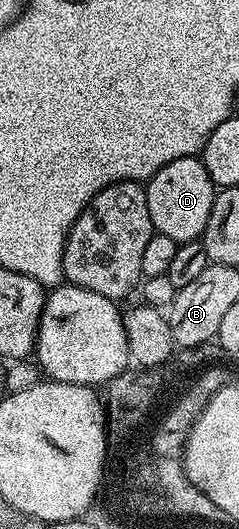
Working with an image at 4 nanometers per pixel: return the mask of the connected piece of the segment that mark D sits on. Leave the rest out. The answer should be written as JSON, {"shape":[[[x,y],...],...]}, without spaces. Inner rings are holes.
{"shape":[[[199,156],[166,163],[166,167],[162,167],[146,183],[146,207],[150,207],[153,230],[177,243],[201,240],[206,231],[206,219],[210,219],[210,207],[214,207],[217,188]]]}

